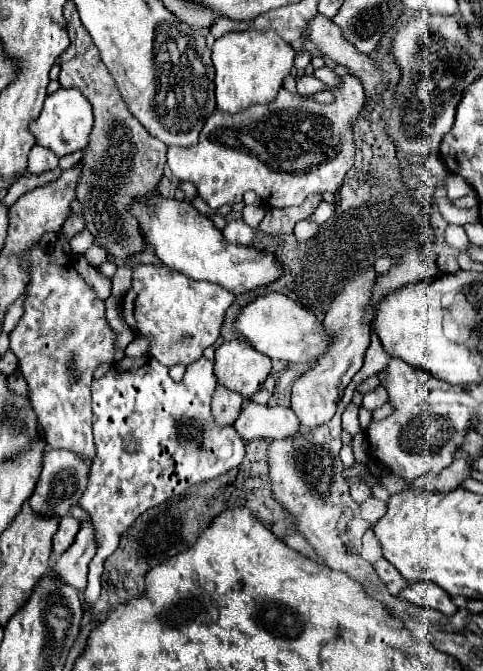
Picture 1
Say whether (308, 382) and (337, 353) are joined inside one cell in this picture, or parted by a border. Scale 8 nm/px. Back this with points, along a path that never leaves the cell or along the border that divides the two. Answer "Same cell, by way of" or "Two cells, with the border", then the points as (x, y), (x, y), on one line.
Same cell, by way of (335, 373)

